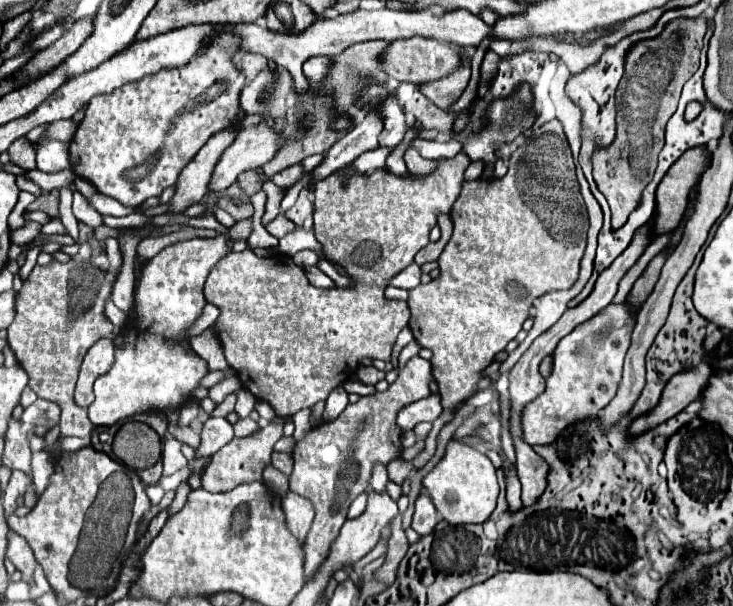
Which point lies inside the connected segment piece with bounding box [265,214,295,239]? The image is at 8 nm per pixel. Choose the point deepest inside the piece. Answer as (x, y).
(280, 226)

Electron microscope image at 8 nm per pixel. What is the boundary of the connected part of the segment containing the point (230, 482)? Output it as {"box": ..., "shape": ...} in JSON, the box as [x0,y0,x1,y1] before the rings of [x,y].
{"box":[201,422,283,492],"shape":[[[269,422],[261,430],[257,430],[253,436],[247,438],[233,438],[229,444],[225,444],[213,458],[211,464],[207,466],[205,474],[201,476],[201,488],[209,492],[227,492],[239,484],[245,482],[261,482],[263,468],[271,462],[271,452],[273,444],[283,436],[283,426],[279,422]]]}

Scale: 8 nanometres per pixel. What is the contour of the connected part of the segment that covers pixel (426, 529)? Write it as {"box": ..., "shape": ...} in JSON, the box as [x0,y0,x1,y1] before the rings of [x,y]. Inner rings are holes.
{"box":[411,494,439,536],"shape":[[[421,494],[415,502],[415,514],[413,514],[413,524],[411,528],[419,534],[419,536],[427,536],[435,530],[439,522],[439,514],[435,510],[435,506],[431,506],[431,500],[427,494]]]}

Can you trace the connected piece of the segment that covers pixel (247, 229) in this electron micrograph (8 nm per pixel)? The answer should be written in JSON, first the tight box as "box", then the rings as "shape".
{"box":[229,218,251,238],"shape":[[[251,218],[237,222],[233,228],[229,228],[231,238],[249,238],[251,234]]]}

